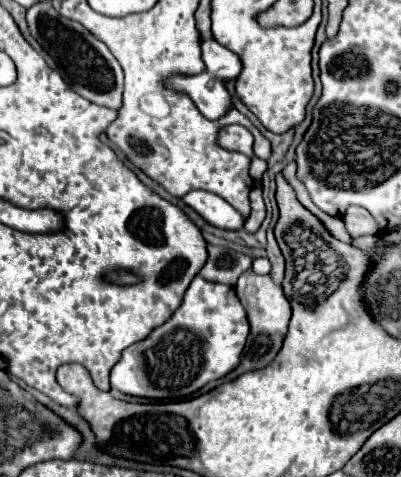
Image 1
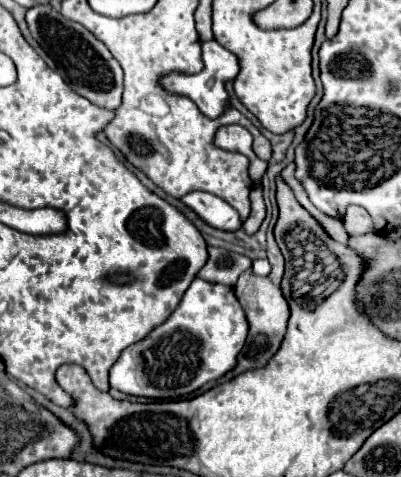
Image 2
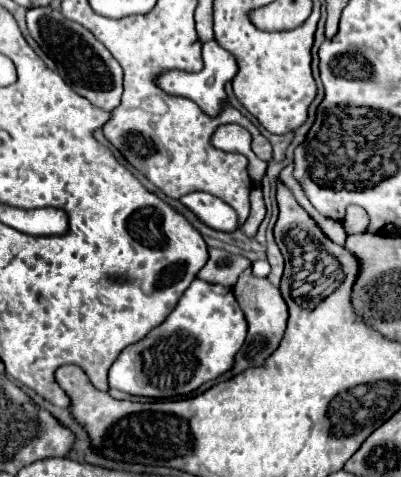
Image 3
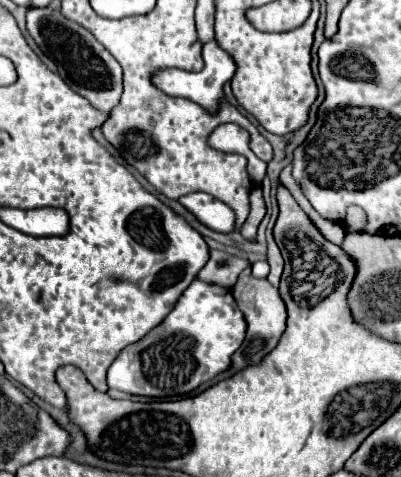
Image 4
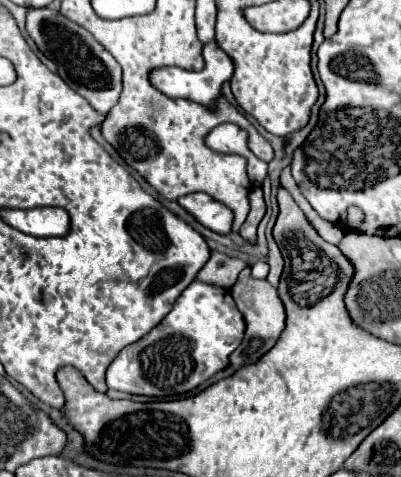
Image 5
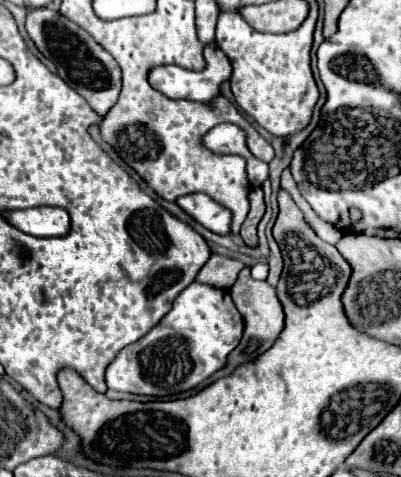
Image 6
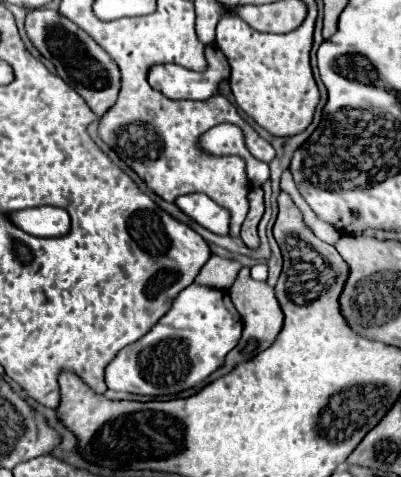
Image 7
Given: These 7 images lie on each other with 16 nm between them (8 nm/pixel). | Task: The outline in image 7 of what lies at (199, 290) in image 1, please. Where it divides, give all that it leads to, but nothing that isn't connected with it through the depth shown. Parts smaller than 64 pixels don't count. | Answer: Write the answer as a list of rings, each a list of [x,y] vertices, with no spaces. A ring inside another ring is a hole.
[[[190,284],[174,300],[172,310],[166,312],[146,336],[120,350],[108,364],[106,384],[110,390],[144,396],[180,394],[218,370],[224,356],[238,344],[240,334],[242,320],[232,306],[228,292]]]

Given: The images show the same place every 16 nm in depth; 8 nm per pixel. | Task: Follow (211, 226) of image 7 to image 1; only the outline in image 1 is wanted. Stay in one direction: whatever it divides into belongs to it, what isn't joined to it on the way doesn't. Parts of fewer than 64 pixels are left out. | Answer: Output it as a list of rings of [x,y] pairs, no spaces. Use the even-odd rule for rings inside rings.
[[[204,190],[188,192],[182,198],[192,210],[196,210],[208,224],[224,230],[240,230],[244,224],[244,218],[220,196]]]

